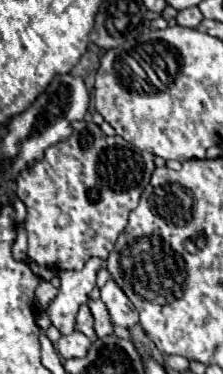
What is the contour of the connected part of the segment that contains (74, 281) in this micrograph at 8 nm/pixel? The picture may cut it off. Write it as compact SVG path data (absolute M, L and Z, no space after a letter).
M91 257L81 271L59 271L59 295L49 305L47 315L51 317L53 325L61 331L61 335L71 335L75 331L75 317L79 305L89 301L89 293L95 287L97 271L103 267L103 259Z

